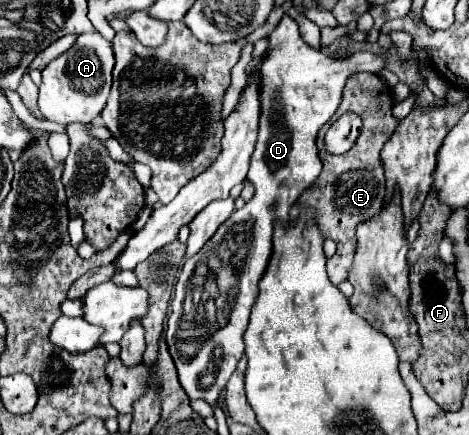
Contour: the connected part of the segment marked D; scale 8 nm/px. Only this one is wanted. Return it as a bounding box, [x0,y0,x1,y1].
[166,16,386,404]

